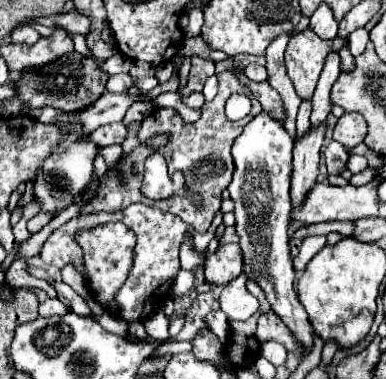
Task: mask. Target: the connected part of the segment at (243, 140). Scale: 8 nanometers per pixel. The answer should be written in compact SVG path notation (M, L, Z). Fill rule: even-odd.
M268 113L254 117L242 131L242 135L232 145L232 157L236 171L228 187L230 197L236 205L236 235L240 237L238 245L242 249L242 273L248 279L254 279L260 289L266 293L270 309L284 321L292 337L302 349L302 355L312 351L312 329L294 293L295 269L290 257L288 245L288 223L290 223L290 173L292 173L292 147L294 139L274 121Z

